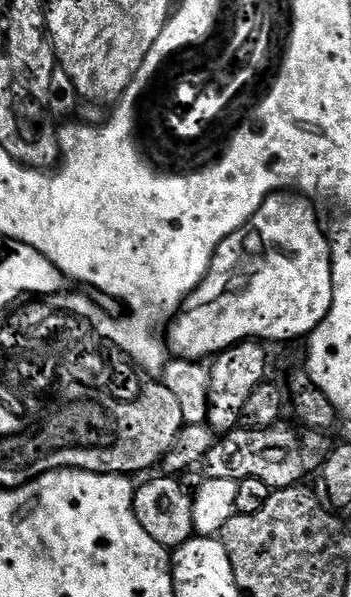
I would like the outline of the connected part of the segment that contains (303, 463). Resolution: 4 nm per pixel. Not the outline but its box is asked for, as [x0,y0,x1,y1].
[201,426,332,490]

